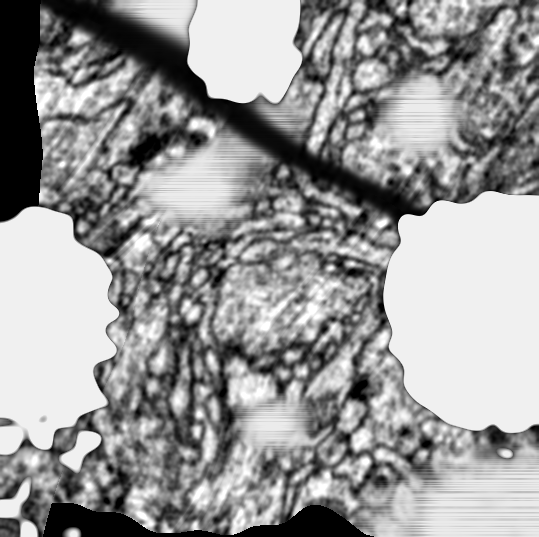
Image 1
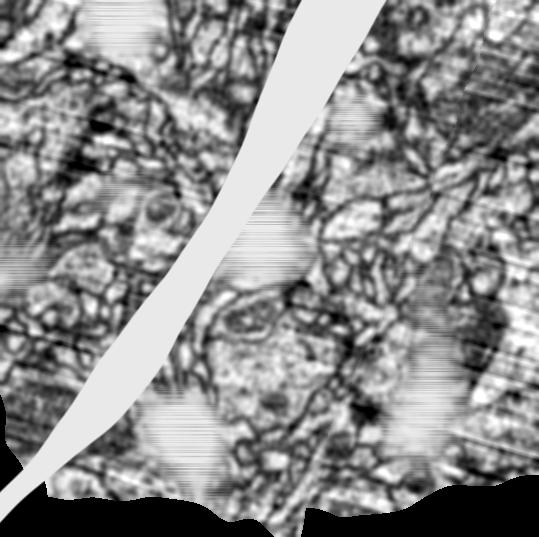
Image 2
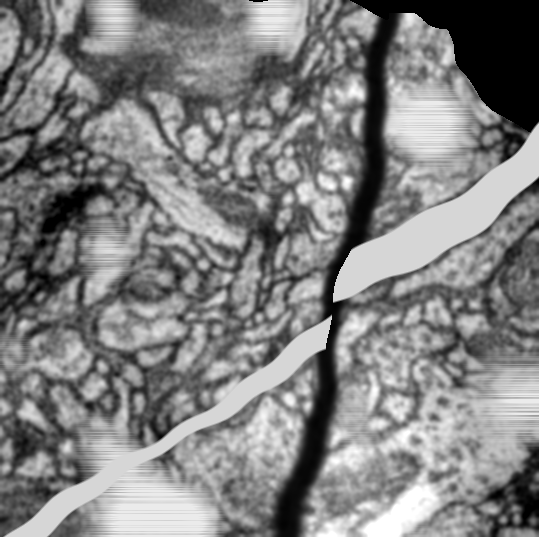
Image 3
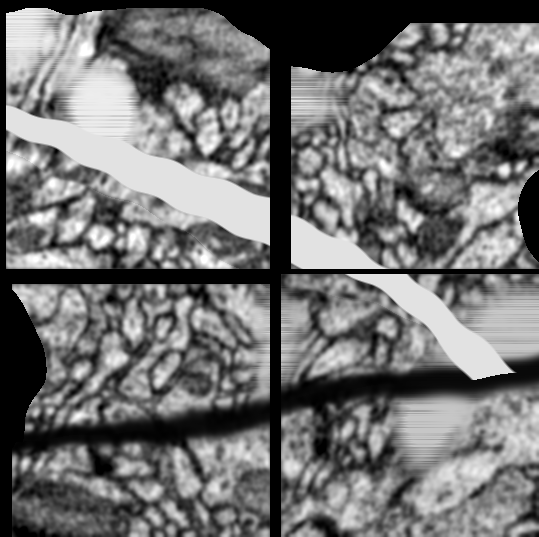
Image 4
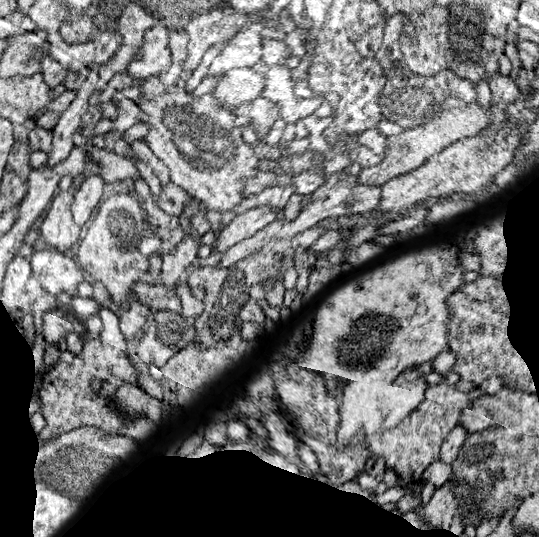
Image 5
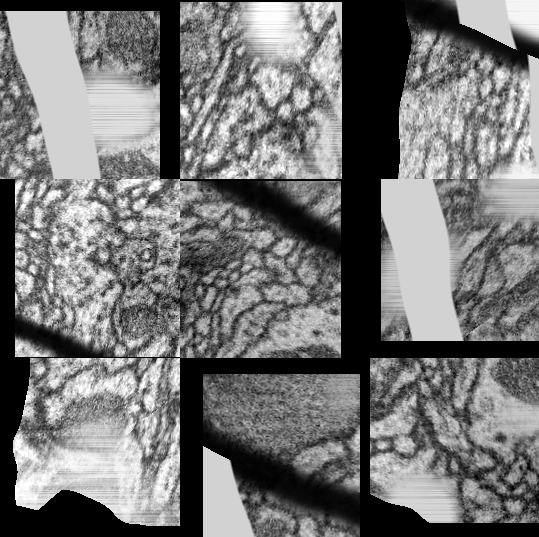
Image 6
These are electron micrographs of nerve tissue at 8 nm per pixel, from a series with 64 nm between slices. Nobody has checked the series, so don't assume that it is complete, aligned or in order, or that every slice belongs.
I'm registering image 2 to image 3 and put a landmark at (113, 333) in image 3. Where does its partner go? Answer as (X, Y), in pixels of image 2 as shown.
(133, 244)

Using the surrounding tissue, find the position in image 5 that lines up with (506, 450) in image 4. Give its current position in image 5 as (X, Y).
(403, 346)

